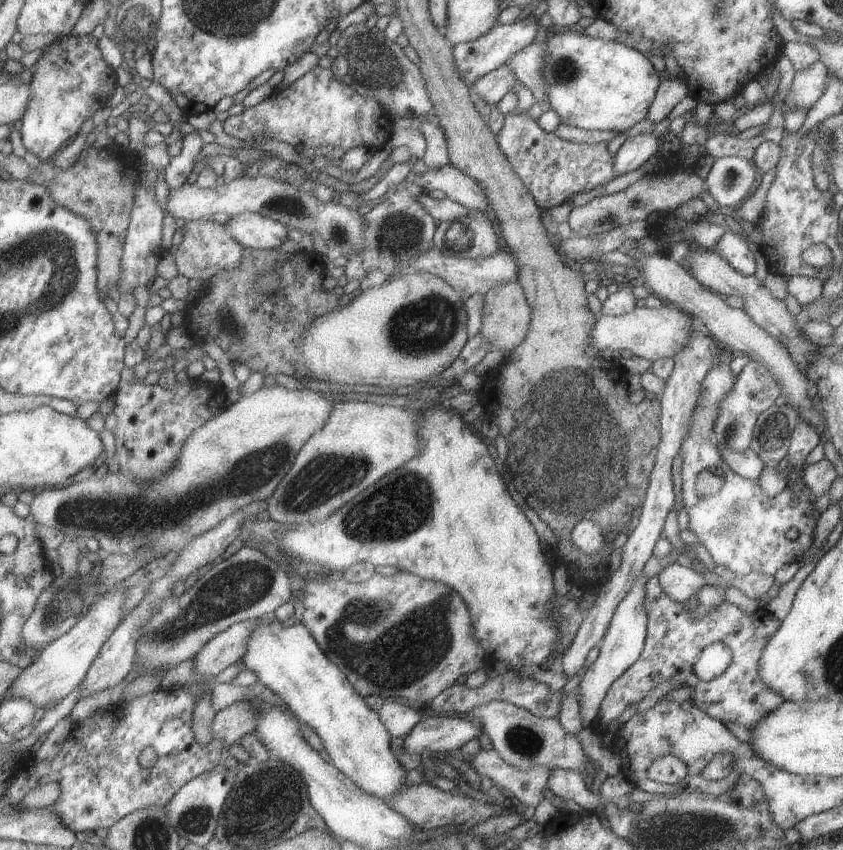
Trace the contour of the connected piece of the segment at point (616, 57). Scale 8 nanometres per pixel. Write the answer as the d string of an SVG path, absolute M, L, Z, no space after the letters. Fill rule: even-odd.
M574 28L564 30L552 29L541 36L545 40L545 58L543 58L543 80L547 106L559 117L559 123L581 130L614 131L623 133L634 124L645 119L647 110L660 84L658 72L653 69L649 57L634 50L628 43L618 43L615 40L590 38L579 34Z

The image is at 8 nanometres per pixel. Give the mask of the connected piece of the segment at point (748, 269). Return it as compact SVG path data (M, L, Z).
M727 229L725 234L715 244L714 250L719 252L719 256L741 276L751 276L755 272L755 260L753 254L747 246L747 242Z

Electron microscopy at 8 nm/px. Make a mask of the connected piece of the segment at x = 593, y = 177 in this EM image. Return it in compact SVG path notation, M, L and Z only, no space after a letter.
M515 110L504 115L503 126L494 137L499 150L540 211L568 202L573 194L591 192L593 188L612 183L613 155L607 152L604 142L569 142L552 133L547 134L539 128L535 119Z

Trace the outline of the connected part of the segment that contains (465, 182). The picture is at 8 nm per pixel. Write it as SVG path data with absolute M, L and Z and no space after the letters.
M449 162L437 169L427 169L422 174L415 174L411 168L404 183L415 183L426 193L439 190L448 200L465 209L489 212L490 207L481 188Z

